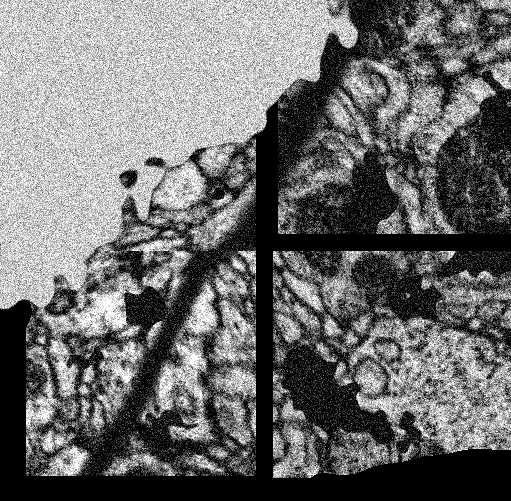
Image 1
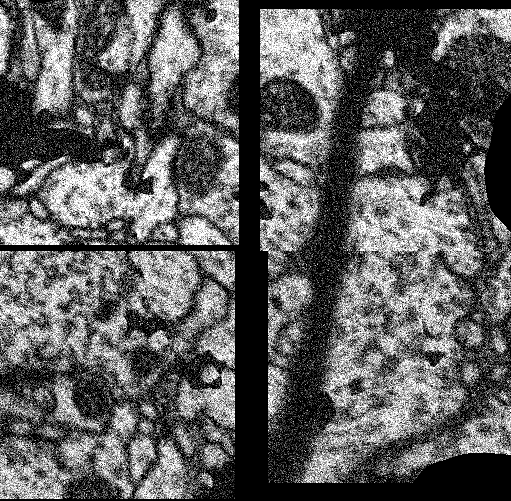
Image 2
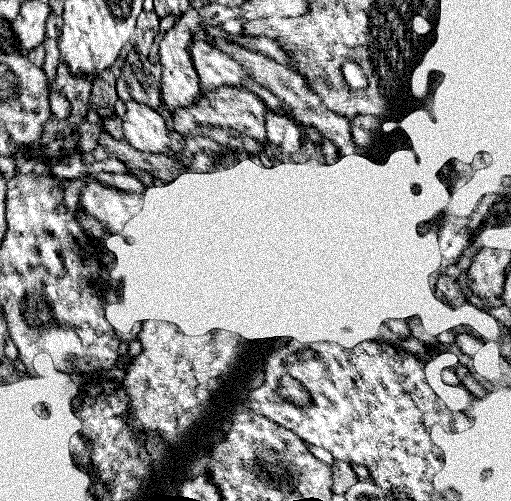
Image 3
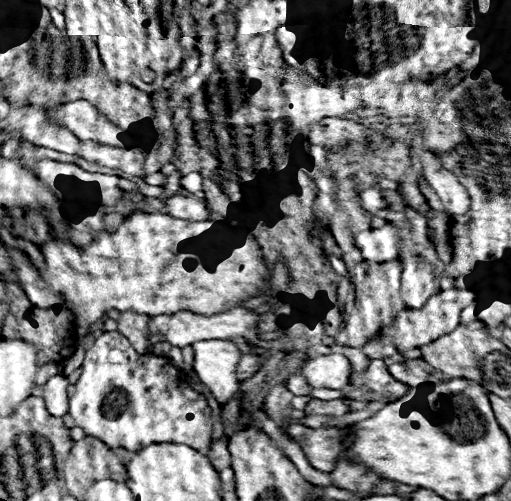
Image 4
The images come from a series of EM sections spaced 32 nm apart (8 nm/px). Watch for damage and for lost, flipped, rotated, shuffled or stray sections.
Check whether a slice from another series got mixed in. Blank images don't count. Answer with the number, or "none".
2

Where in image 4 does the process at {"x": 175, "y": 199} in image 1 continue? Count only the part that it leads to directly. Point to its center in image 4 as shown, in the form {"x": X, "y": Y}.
{"x": 328, "y": 371}

